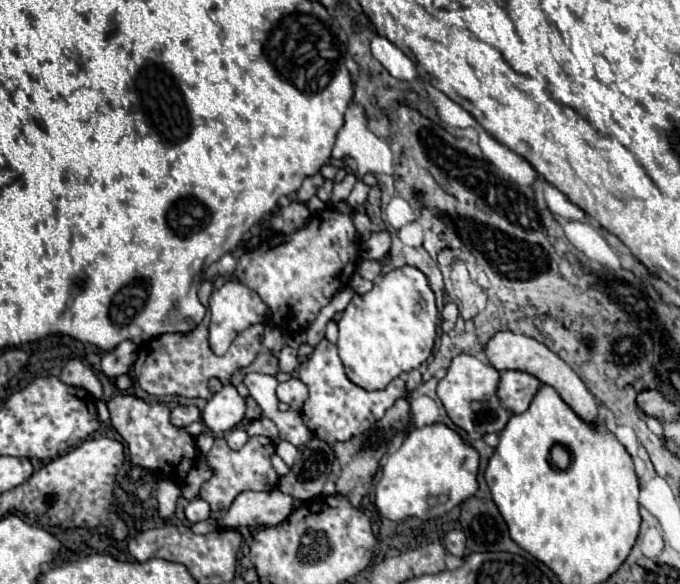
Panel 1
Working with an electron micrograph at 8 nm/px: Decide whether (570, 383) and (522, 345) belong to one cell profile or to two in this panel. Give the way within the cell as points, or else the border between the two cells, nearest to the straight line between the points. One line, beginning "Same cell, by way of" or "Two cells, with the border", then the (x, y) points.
Same cell, by way of (545, 354)

